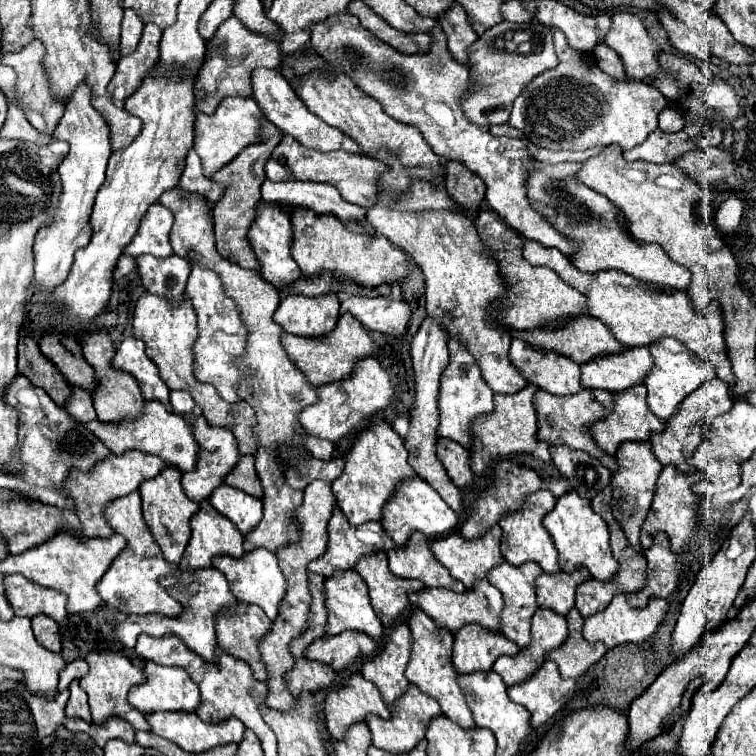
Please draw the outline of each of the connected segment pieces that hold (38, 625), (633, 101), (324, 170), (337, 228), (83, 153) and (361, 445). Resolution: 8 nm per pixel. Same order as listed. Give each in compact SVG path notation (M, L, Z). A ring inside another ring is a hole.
M48 615L32 617L32 629L40 645L50 649L52 653L60 653L60 629L52 617Z
M554 29L554 49L560 65L530 81L524 93L514 101L508 123L524 131L530 143L546 149L620 145L626 151L644 143L658 127L658 113L668 105L664 95L642 81L618 81L606 75L598 69L590 53L570 49L564 33L558 29Z
M284 135L282 141L274 147L268 163L266 163L266 177L272 181L284 181L284 179L296 179L296 181L314 181L314 183L332 183L342 199L348 203L360 205L360 207L370 207L376 201L376 191L378 191L378 175L382 175L386 169L368 157L360 157L348 151L332 151L332 153L322 153L314 151L308 147L302 147L296 139Z
M294 207L292 231L292 257L298 263L300 271L308 277L316 277L326 271L334 277L338 275L346 281L354 281L358 287L376 289L380 285L404 281L414 269L410 257L402 249L394 247L386 237L352 233L332 215L316 215L314 211L308 211L304 207Z
M80 83L72 93L70 101L66 103L64 117L54 129L54 135L70 143L70 153L58 167L58 173L62 177L62 195L56 217L52 217L48 225L44 225L38 231L34 241L34 279L30 283L30 291L42 295L50 295L54 287L58 287L66 279L74 261L74 253L90 241L88 221L96 199L96 191L104 183L106 163L112 153L112 145L108 139L110 127L104 121L104 117L92 107L92 91L86 83Z
M376 423L356 437L342 475L332 483L332 491L336 493L338 507L346 515L348 523L362 525L368 521L382 521L382 509L394 497L396 487L414 477L416 473L408 465L404 441L388 423Z

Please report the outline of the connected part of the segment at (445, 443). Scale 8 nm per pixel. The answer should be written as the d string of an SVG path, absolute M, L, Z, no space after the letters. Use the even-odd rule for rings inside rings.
M440 439L438 441L438 457L442 459L442 465L446 467L450 479L454 481L456 487L466 489L468 485L474 483L474 475L470 469L470 451L460 447L454 441Z

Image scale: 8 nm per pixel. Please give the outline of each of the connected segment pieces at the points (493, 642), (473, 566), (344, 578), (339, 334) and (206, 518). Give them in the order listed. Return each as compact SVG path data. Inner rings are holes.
M468 625L456 635L452 663L460 675L470 675L476 671L490 671L498 657L514 657L518 651L520 647L504 635L484 631L478 625Z
M494 527L494 531L488 531L482 539L476 539L476 541L466 541L466 539L462 539L462 535L450 533L444 539L432 541L430 549L432 549L434 557L450 571L450 575L454 579L462 581L466 589L474 589L476 581L486 579L490 569L504 563L504 557L502 557L502 551L500 551L500 541L502 541L502 531L500 531L500 527Z
M336 571L330 579L326 579L326 607L328 607L328 635L340 635L344 631L360 631L370 635L374 641L380 641L384 635L384 627L374 613L370 599L368 599L368 587L364 579L356 571Z
M348 313L340 317L336 329L332 333L328 333L326 337L312 339L312 337L296 337L296 335L286 333L284 335L284 347L290 355L290 359L294 359L296 367L300 367L300 371L316 387L350 377L356 363L364 357L374 357L374 351L376 351L376 345L372 341L370 333Z
M202 503L200 511L192 517L192 539L184 551L180 571L200 571L210 569L212 559L220 555L228 555L234 559L244 557L242 541L244 537L228 519L220 517L210 503Z

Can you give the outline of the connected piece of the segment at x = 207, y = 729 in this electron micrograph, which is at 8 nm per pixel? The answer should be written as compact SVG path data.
M152 713L146 717L146 721L152 725L156 735L162 735L164 739L194 755L228 745L232 741L240 743L244 737L244 725L238 719L212 725L204 723L196 713Z

